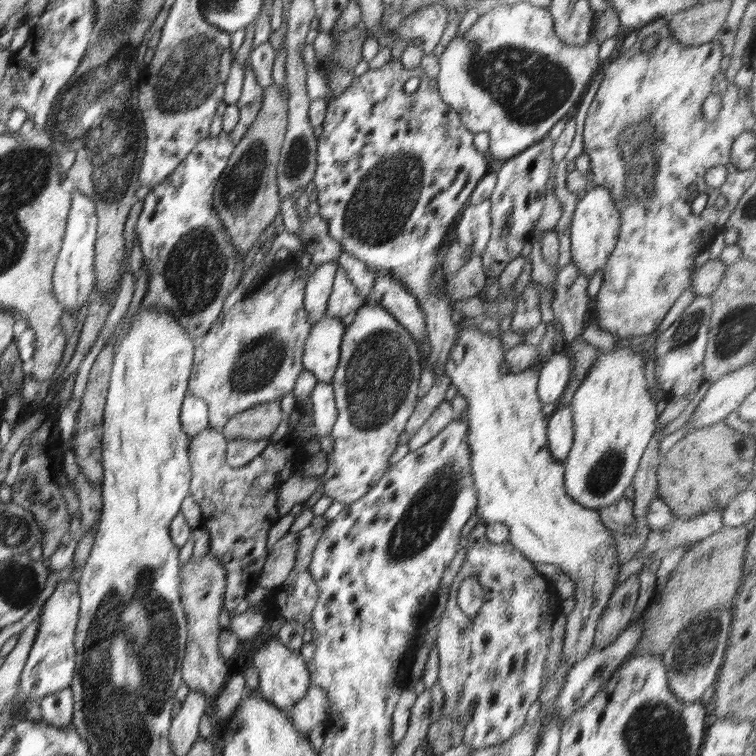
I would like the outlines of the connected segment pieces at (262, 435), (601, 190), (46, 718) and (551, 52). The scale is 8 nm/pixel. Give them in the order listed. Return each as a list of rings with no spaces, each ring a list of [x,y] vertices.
[[[280,399],[260,403],[230,418],[223,426],[222,433],[227,442],[237,438],[264,440],[278,428],[282,418]]]
[[[601,184],[592,187],[577,202],[571,225],[571,260],[586,278],[591,279],[606,266],[616,243],[619,242],[620,227],[621,216],[607,186]]]
[[[70,687],[50,693],[38,700],[42,713],[42,721],[56,728],[67,728],[73,717],[74,699]]]
[[[529,2],[492,8],[480,15],[466,33],[455,36],[438,58],[438,91],[441,100],[458,113],[462,124],[470,132],[487,133],[487,151],[494,159],[508,161],[546,137],[558,120],[574,113],[588,85],[602,66],[599,59],[600,42],[602,37],[599,40],[590,38],[582,47],[564,45],[556,37],[549,9]]]

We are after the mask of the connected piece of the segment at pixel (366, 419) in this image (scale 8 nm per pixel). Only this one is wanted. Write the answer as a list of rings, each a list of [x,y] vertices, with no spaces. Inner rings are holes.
[[[370,300],[356,311],[354,321],[345,326],[339,363],[331,380],[337,419],[330,434],[334,438],[334,443],[331,449],[325,450],[327,469],[320,477],[320,481],[324,483],[323,495],[335,502],[343,502],[345,505],[362,499],[386,474],[389,458],[400,444],[399,436],[405,432],[407,420],[419,400],[417,392],[423,369],[411,334],[393,318],[388,309]]]

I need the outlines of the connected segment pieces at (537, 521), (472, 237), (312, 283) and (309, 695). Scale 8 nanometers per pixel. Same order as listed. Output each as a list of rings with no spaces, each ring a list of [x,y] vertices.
[[[478,326],[468,328],[464,336],[456,341],[465,346],[462,362],[455,362],[452,353],[448,354],[445,374],[450,377],[451,384],[458,387],[460,396],[467,402],[463,413],[469,424],[468,444],[471,450],[471,473],[477,490],[475,514],[484,519],[486,524],[502,522],[509,529],[508,541],[534,563],[552,564],[562,569],[562,573],[575,583],[574,606],[567,614],[566,635],[562,646],[562,658],[570,666],[575,665],[592,651],[594,633],[598,620],[605,611],[608,600],[614,592],[616,579],[620,573],[618,551],[616,551],[617,535],[602,525],[598,511],[582,507],[578,502],[566,495],[564,486],[565,468],[549,451],[547,441],[547,418],[542,413],[543,404],[537,395],[539,372],[536,368],[522,372],[508,372],[503,354],[502,342],[498,337],[482,333]]]
[[[489,198],[483,200],[480,204],[474,206],[469,205],[462,210],[462,218],[456,224],[456,234],[458,235],[458,243],[463,244],[472,254],[480,255],[488,244],[491,237],[491,202]]]
[[[336,258],[332,262],[320,264],[304,281],[303,309],[307,310],[307,319],[311,327],[325,316],[326,306],[333,291],[335,272],[338,267],[339,264]]]
[[[310,686],[304,698],[288,710],[288,718],[300,734],[309,736],[320,722],[328,718],[328,697],[322,687]]]

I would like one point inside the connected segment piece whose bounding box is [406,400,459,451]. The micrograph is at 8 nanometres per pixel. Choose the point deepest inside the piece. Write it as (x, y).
(443, 414)

